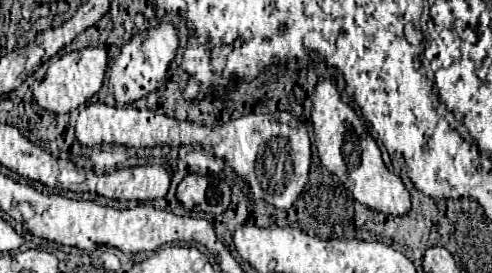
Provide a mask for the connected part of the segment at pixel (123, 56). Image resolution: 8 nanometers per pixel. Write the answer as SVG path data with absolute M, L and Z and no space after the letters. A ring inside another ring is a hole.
M172 22L158 24L156 34L154 34L154 30L148 30L148 32L142 32L138 36L134 36L122 48L120 56L114 60L112 70L110 70L108 84L112 88L114 100L118 104L130 104L130 102L138 100L138 92L156 90L167 76L168 66L176 56L176 48L178 48L178 32L176 32ZM170 52L172 52L172 60L170 60Z

